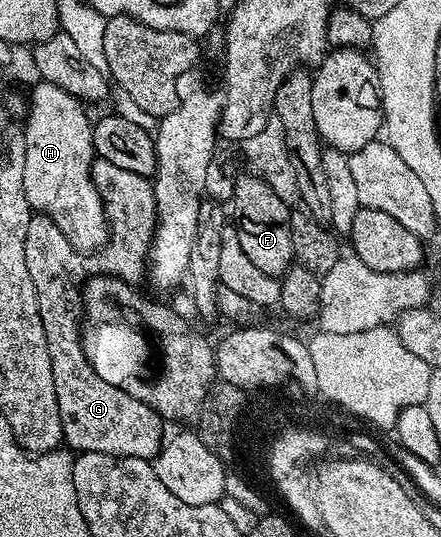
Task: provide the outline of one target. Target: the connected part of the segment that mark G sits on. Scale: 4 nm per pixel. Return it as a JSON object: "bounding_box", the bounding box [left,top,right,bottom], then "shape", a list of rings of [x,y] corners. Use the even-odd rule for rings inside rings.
{"bounding_box":[27,157,163,460],"shape":[[[94,157],[91,163],[91,180],[99,192],[99,196],[105,205],[105,217],[109,220],[109,241],[104,247],[92,254],[83,254],[66,242],[59,232],[59,228],[47,215],[34,213],[31,224],[27,224],[27,272],[31,272],[31,280],[35,284],[35,296],[39,304],[41,319],[45,325],[47,334],[47,352],[51,352],[51,376],[58,378],[55,384],[55,400],[59,400],[59,420],[61,421],[62,435],[69,434],[137,434],[137,446],[117,446],[112,447],[111,453],[116,458],[143,458],[146,460],[156,459],[163,445],[161,438],[161,425],[163,419],[157,411],[151,409],[147,403],[140,398],[131,396],[123,392],[117,386],[107,384],[95,372],[95,368],[87,360],[85,347],[83,345],[83,325],[81,326],[82,315],[73,314],[73,309],[78,309],[82,301],[82,290],[85,282],[89,278],[96,277],[97,274],[109,274],[115,278],[130,284],[136,283],[136,278],[140,274],[144,275],[147,270],[147,255],[150,253],[150,243],[153,241],[157,230],[157,210],[156,200],[153,195],[152,181],[144,174],[127,172],[127,168],[119,168],[111,164],[111,160],[103,160]],[[57,326],[65,330],[62,334],[55,334]],[[65,378],[89,378],[80,386],[77,382],[69,382],[65,386]]]}

